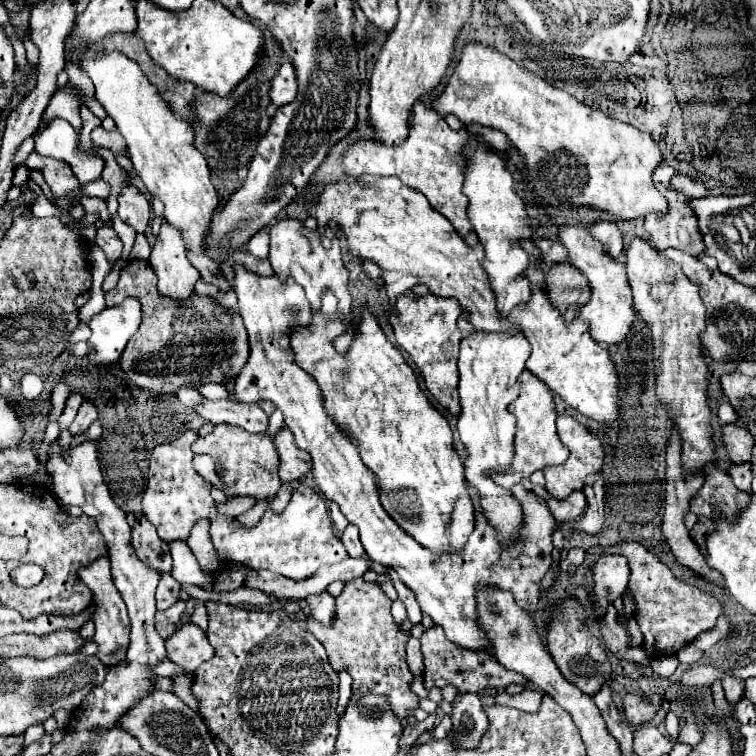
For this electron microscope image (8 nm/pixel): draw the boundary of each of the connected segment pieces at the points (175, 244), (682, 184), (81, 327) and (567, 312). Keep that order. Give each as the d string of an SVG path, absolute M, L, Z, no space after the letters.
M163 221L155 245L151 249L149 263L159 277L159 293L175 299L187 299L193 295L195 281L199 281L199 271L187 261L185 241L181 231L167 221Z
M675 175L673 183L671 183L677 191L681 191L683 195L687 197L707 197L709 195L709 189L705 187L705 183L699 183L699 181L693 181L691 177L687 175Z
M79 323L78 326L75 328L73 333L71 333L69 337L69 342L72 344L78 343L80 341L88 341L91 335L91 330L89 329L88 324L86 323Z
M571 263L551 265L547 273L547 289L549 299L559 307L565 319L573 319L579 313L579 307L591 297L587 277L577 267L571 267Z

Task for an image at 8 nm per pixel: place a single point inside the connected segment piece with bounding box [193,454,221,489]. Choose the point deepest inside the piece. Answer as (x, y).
(203, 464)

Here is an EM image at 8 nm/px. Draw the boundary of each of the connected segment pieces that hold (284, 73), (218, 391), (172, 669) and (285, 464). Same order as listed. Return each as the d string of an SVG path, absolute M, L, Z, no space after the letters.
M285 61L279 67L279 73L273 77L271 81L271 103L275 107L281 107L285 103L291 103L291 99L295 99L297 95L297 79L295 79L295 71L291 67L291 61Z
M201 385L197 387L197 391L201 393L201 397L207 397L207 399L227 399L227 391L223 391L221 385Z
M163 659L159 665L155 665L155 667L151 669L151 673L155 673L155 675L165 675L165 677L169 677L169 675L173 675L173 673L179 673L179 671L183 671L183 669L177 669L169 659Z
M283 425L275 437L275 447L279 453L279 477L285 483L299 481L311 469L311 457L307 451L295 447L291 431Z

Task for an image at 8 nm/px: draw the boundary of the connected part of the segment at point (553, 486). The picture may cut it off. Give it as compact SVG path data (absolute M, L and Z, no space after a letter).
M559 415L557 419L557 431L559 431L559 439L563 441L563 445L567 445L571 449L569 459L565 461L565 467L547 467L543 469L545 473L545 481L547 481L547 491L559 499L565 499L573 491L583 489L587 475L601 471L603 467L603 447L601 441L587 431L587 427L583 427L581 423L577 423L573 417L565 417Z

